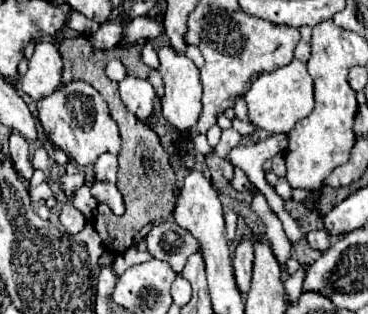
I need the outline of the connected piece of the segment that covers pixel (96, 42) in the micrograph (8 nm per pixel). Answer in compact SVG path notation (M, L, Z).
M119 16L101 24L99 30L95 34L89 36L89 42L91 42L91 48L93 50L109 50L109 48L115 48L119 38L121 38L121 32L123 32L125 26L121 26L121 20Z

